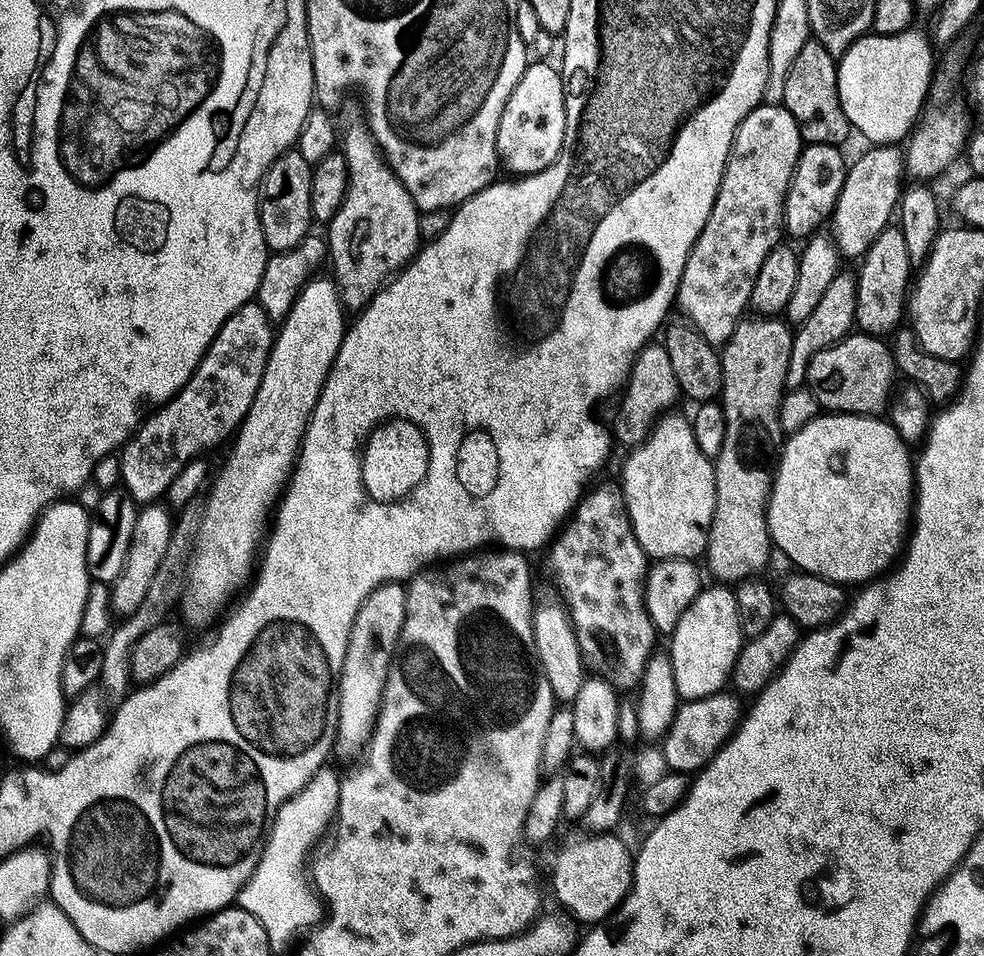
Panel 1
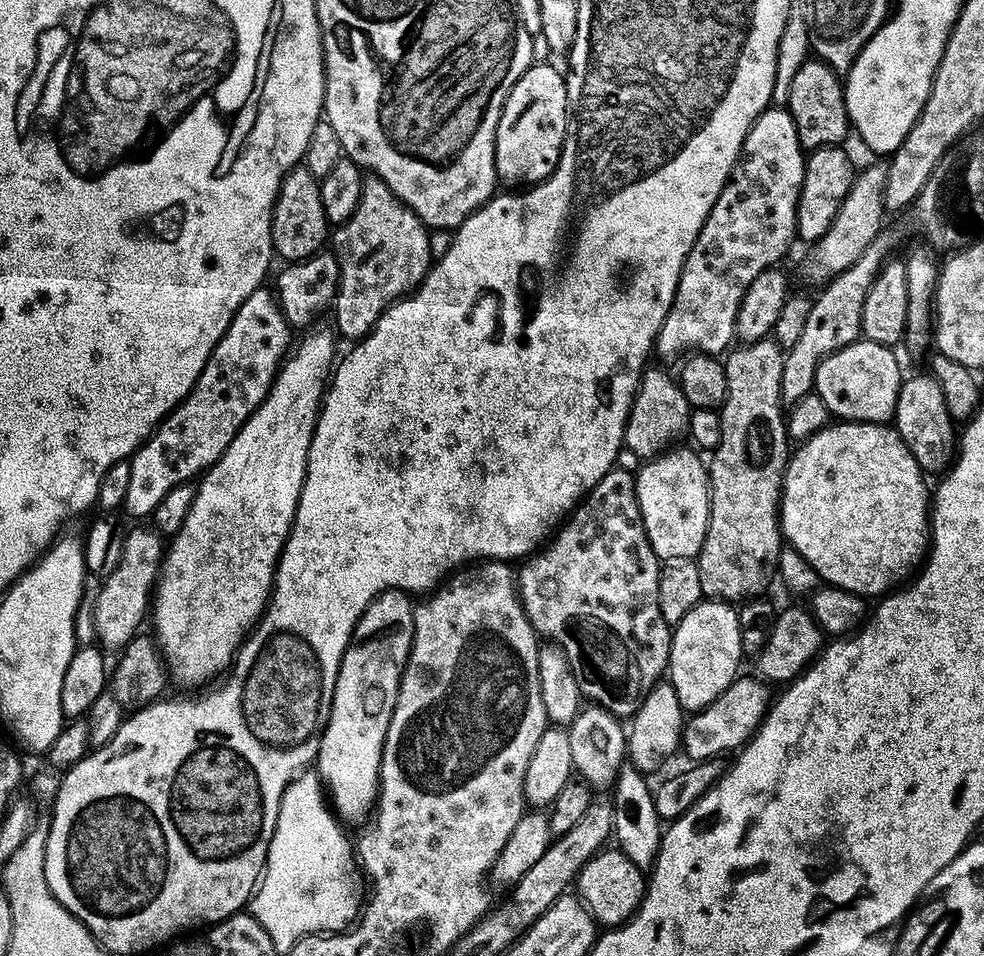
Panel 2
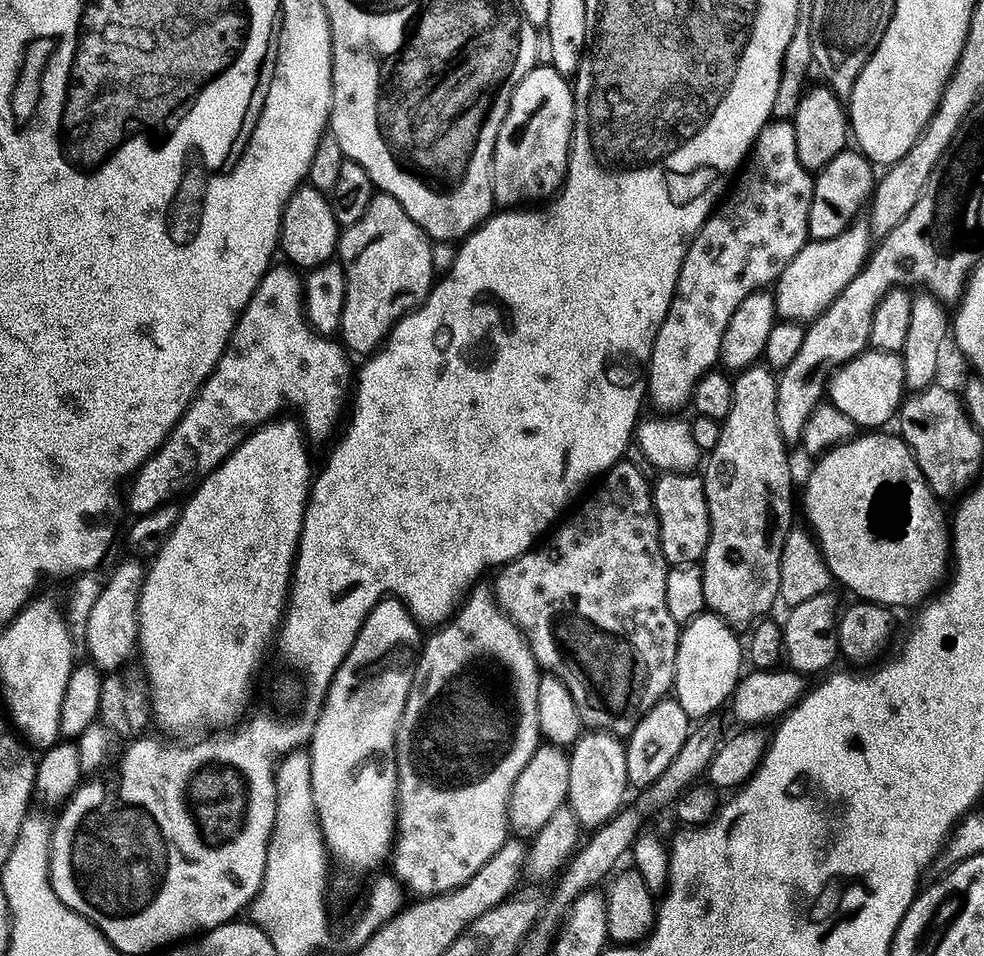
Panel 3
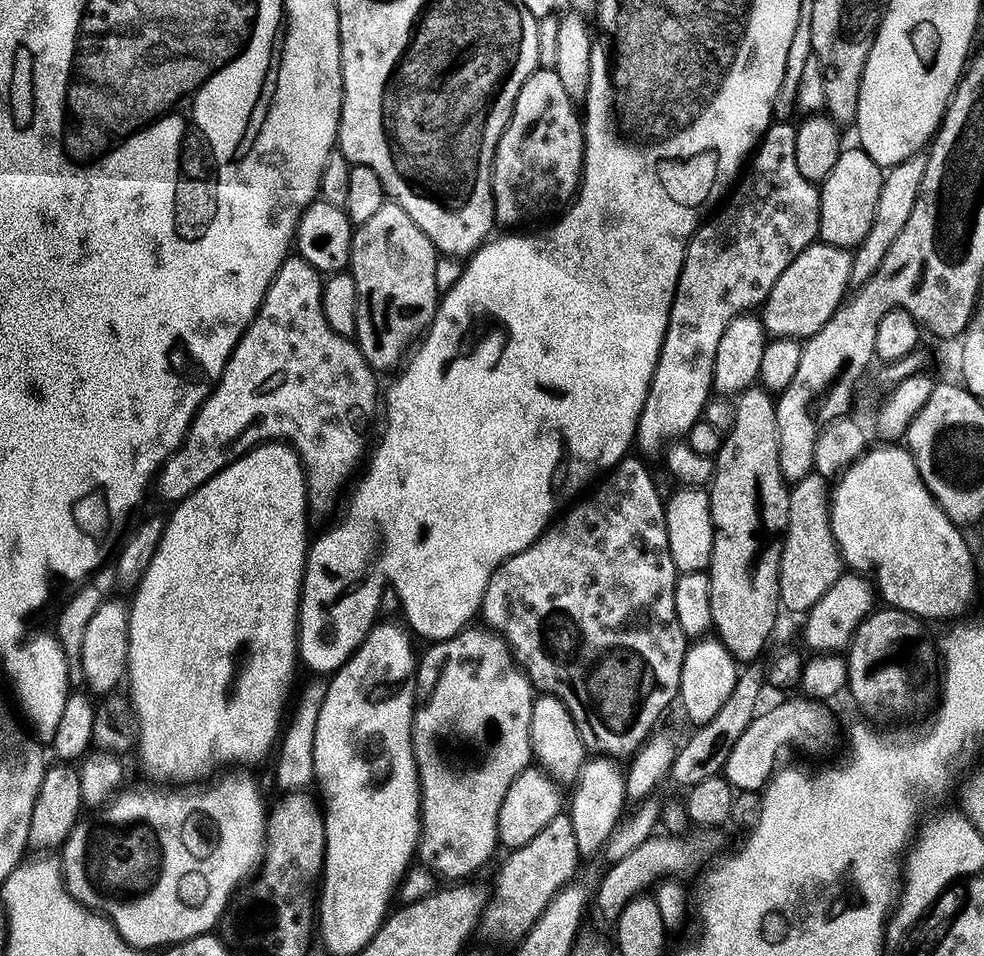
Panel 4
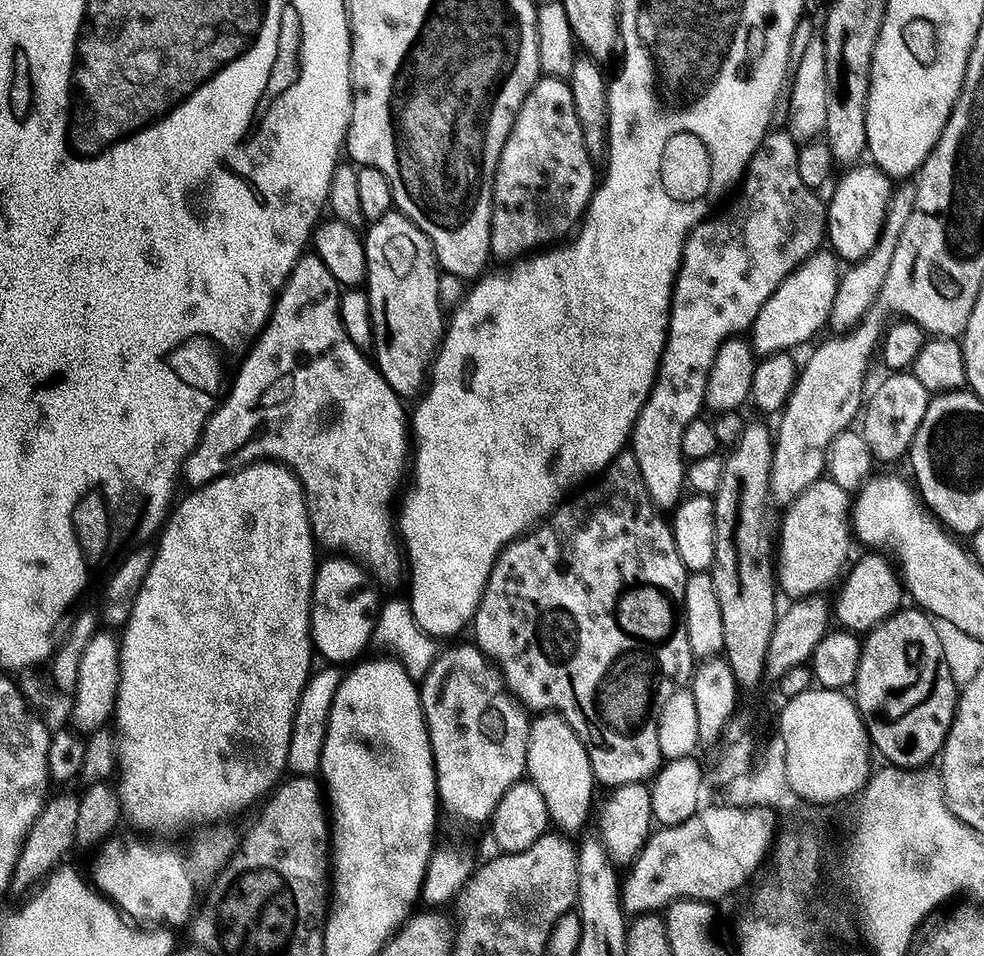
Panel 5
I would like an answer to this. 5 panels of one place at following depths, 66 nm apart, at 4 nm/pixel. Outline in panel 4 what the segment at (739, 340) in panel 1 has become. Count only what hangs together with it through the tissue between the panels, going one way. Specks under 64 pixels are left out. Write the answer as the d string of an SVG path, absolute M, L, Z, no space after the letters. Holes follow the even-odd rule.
M753 386L741 392L734 401L736 417L715 454L712 479L706 488L714 530L712 553L706 569L710 582L708 601L715 635L737 662L752 662L763 650L764 643L772 640L776 617L782 608L779 596L779 558L787 529L790 488L780 468L782 453L773 393L761 386Z

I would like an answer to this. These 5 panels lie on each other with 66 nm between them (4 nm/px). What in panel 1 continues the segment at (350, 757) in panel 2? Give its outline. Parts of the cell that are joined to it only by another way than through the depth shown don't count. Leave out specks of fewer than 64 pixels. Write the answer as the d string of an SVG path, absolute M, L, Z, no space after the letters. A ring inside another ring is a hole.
M389 582L374 589L356 611L352 630L348 634L348 649L338 677L340 694L340 721L336 724L335 751L348 756L356 744L363 745L371 737L376 723L376 713L384 695L384 681L398 648L400 631L404 625L406 588L403 583Z

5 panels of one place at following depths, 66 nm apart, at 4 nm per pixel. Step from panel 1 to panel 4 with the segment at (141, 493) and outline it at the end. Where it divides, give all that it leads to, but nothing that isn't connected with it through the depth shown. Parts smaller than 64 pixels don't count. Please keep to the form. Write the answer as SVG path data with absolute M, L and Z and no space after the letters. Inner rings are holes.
M298 254L289 255L282 262L262 298L260 314L253 318L252 325L234 346L224 373L197 410L178 450L170 454L155 477L154 492L156 488L162 499L182 501L211 476L230 466L239 456L246 455L251 448L269 442L287 442L304 467L309 509L315 515L317 512L324 516L335 506L340 487L349 483L348 475L356 467L356 471L361 467L369 447L368 427L372 419L378 416L378 376L364 361L355 343L349 337L338 334L328 324L322 308L323 292L322 273L310 266L310 262Z

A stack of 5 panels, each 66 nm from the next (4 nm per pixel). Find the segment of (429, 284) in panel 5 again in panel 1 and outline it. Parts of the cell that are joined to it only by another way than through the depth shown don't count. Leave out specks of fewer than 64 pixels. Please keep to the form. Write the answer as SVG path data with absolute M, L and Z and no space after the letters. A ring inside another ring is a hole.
M365 123L348 124L342 128L342 135L338 140L339 151L344 155L345 166L348 170L348 188L344 191L342 206L334 214L334 218L327 221L326 243L330 264L336 287L340 293L340 302L348 310L367 308L372 295L380 291L421 247L422 216L418 211L411 194L402 186L402 182L392 173L392 168L376 145L376 139Z

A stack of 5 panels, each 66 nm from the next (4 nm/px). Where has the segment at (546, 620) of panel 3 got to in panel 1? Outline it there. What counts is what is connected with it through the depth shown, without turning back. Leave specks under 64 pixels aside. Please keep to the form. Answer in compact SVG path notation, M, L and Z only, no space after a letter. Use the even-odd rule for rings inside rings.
M619 483L600 484L587 496L588 493L577 503L562 531L551 541L552 568L556 571L556 580L560 583L561 590L564 591L562 600L575 629L583 659L596 667L593 669L601 670L612 684L636 686L644 679L644 668L648 665L648 659L656 646L656 636L658 637L658 629L653 626L648 609L644 606L644 585L650 557L642 550L634 534Z

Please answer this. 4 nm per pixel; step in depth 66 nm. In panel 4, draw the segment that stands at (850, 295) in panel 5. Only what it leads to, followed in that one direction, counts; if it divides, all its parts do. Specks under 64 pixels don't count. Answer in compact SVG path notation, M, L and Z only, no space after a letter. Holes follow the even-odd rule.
M922 154L912 156L900 164L893 165L886 173L883 183L880 185L878 202L875 204L875 214L871 222L871 228L855 249L852 258L851 278L849 285L857 288L869 280L881 265L886 250L894 244L895 238L906 226L910 213L917 200L917 192L921 186L921 180L925 174L925 162L927 157Z

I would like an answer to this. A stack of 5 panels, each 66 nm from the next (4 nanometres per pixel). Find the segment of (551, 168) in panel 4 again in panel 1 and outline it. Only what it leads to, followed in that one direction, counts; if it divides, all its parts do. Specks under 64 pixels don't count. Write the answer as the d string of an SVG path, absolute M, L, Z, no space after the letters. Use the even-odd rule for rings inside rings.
M529 63L498 122L496 154L499 163L512 171L509 173L517 177L529 176L555 164L566 134L565 95L566 80L564 88L563 78L550 65Z

